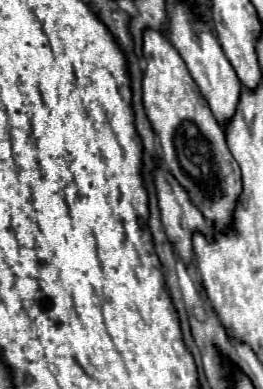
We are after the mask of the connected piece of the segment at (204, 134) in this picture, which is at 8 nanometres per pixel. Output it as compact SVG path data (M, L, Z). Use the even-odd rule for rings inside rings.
M144 29L142 39L142 55L146 61L142 99L152 129L160 137L162 159L172 175L190 191L190 199L194 199L202 215L226 223L226 219L230 219L230 207L234 207L234 199L238 199L242 191L242 179L238 175L238 163L234 163L226 147L224 131L168 37L160 31Z

